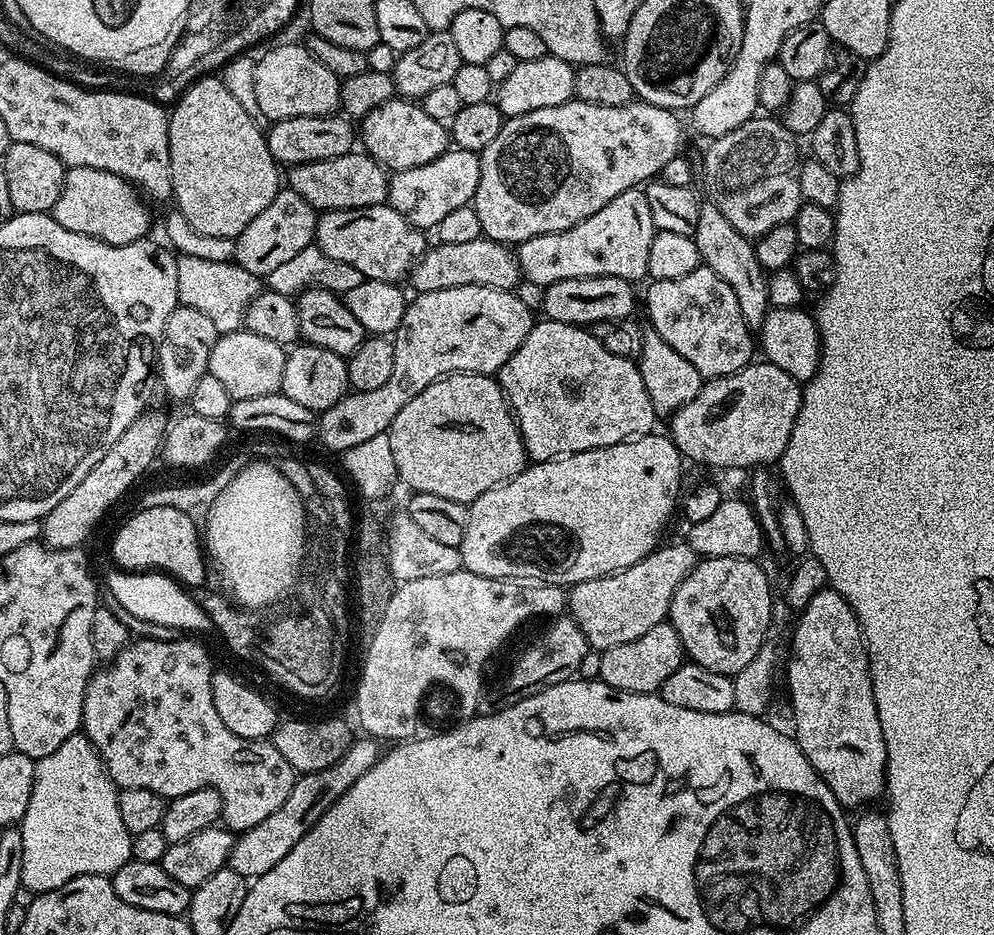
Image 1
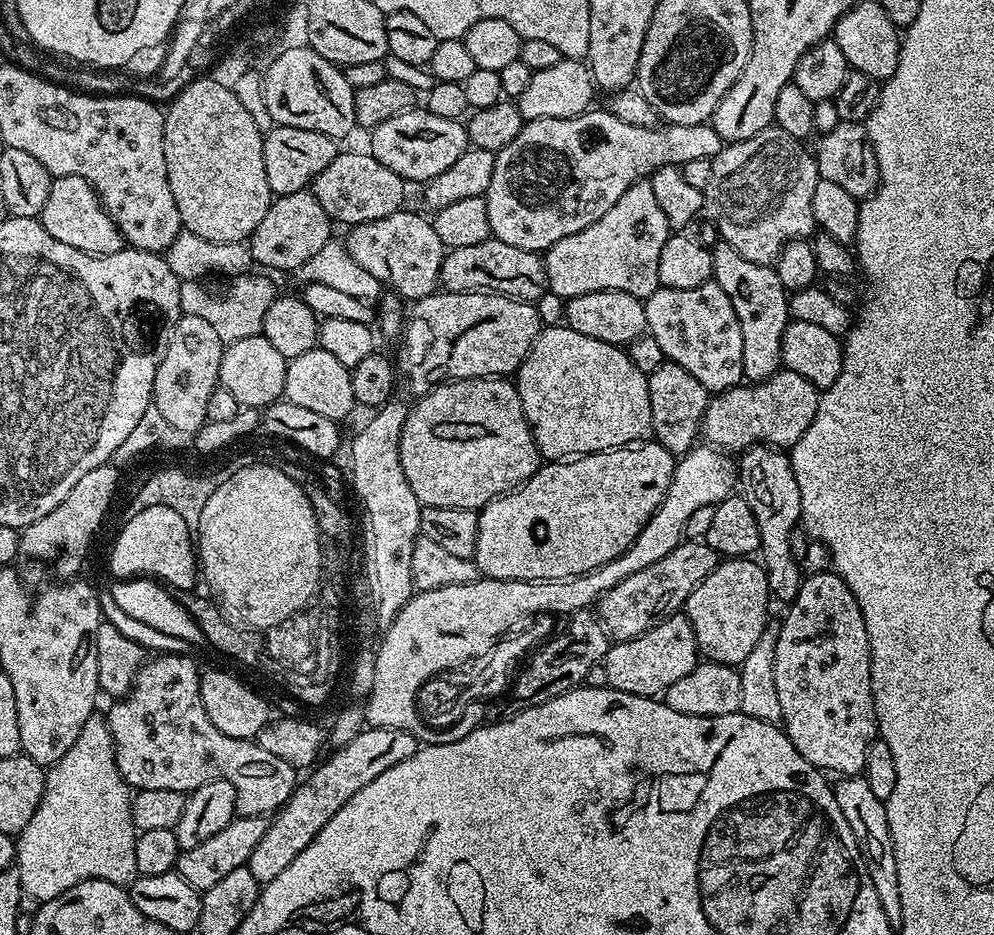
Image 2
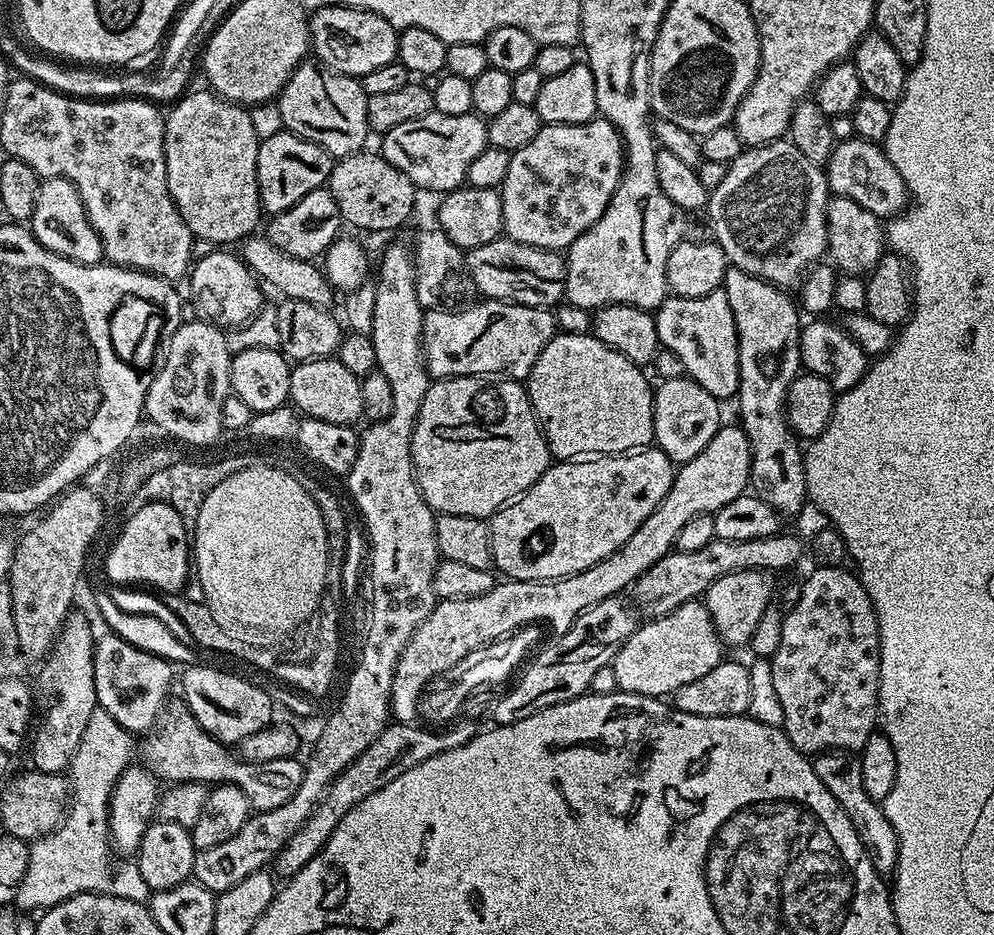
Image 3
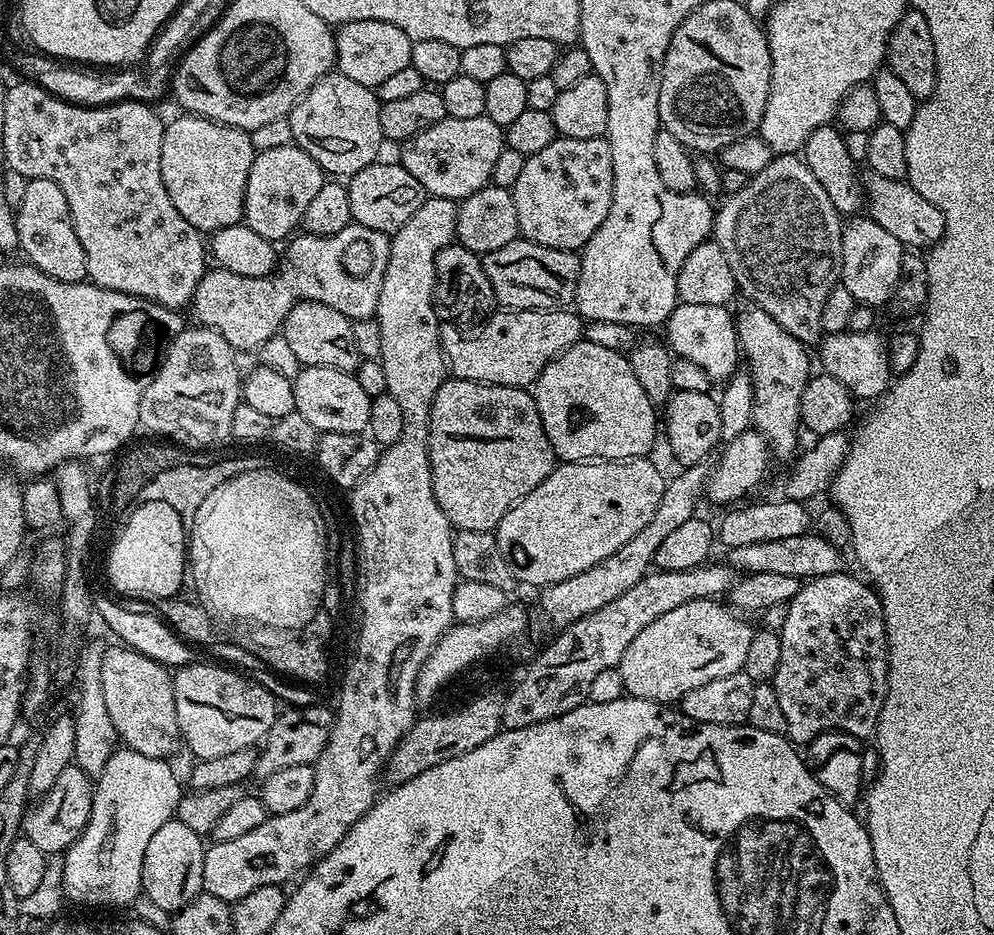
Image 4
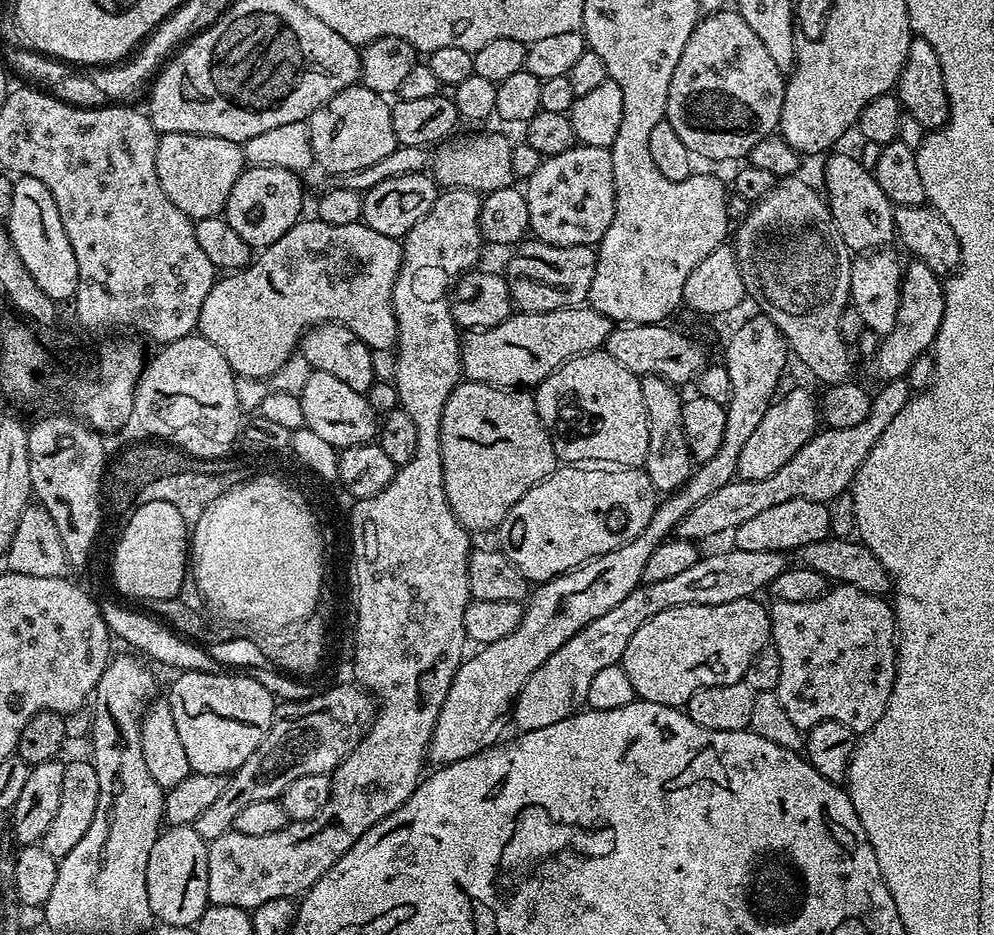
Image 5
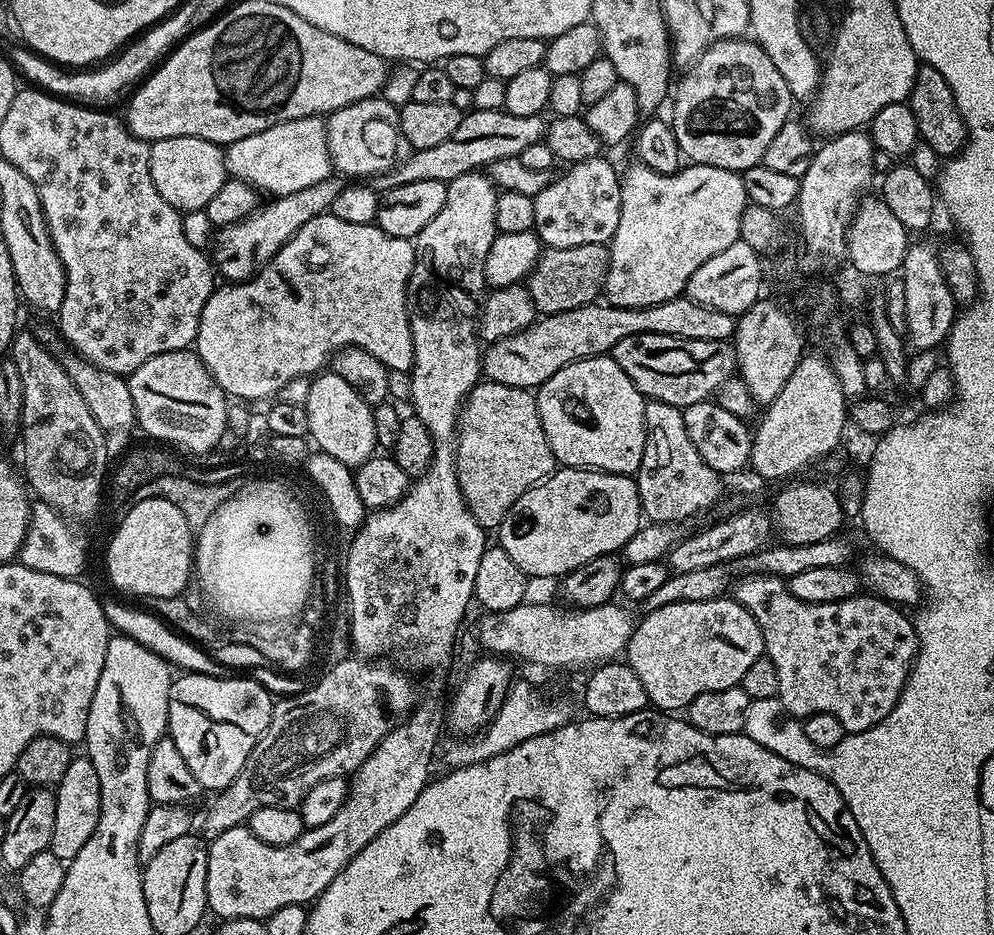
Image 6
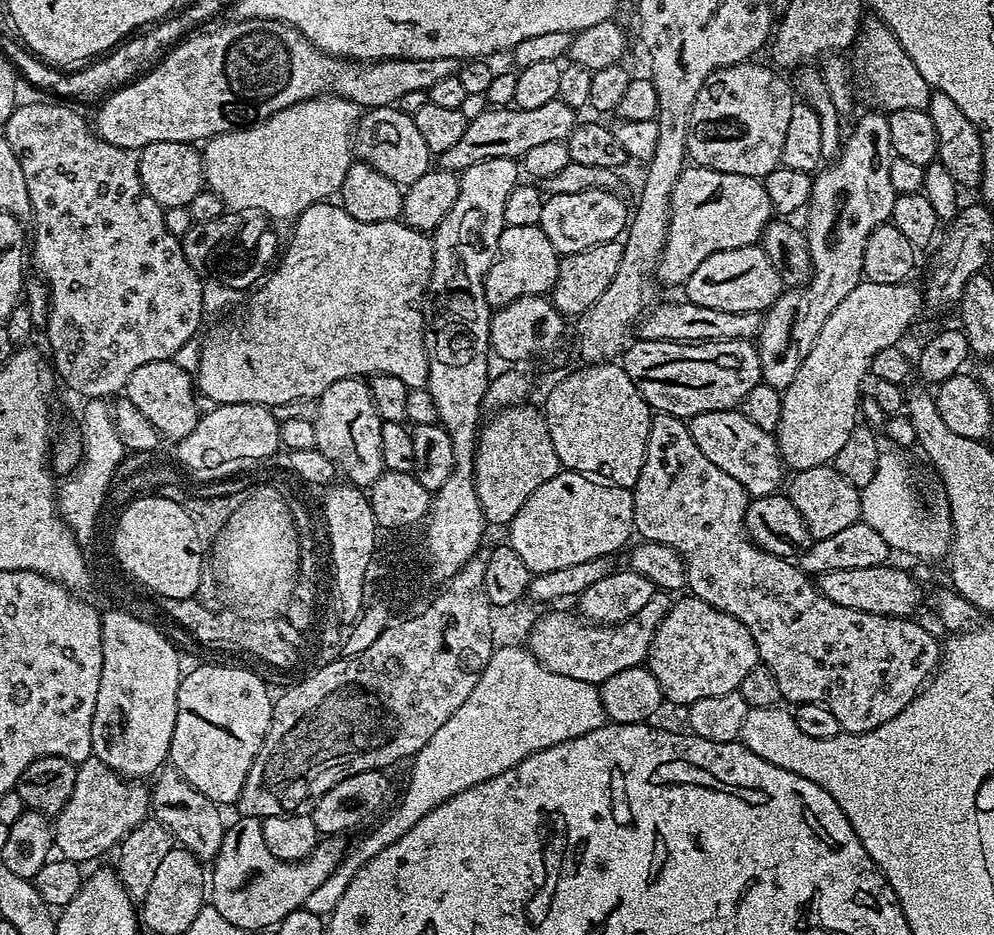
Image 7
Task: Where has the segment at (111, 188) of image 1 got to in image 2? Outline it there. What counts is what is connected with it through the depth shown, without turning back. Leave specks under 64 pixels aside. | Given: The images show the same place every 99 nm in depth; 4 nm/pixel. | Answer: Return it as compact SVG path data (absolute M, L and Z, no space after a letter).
M57 176L53 179L46 206L42 206L38 219L50 238L58 238L58 242L66 242L66 246L74 246L74 250L89 252L91 256L114 254L126 244L124 236L116 229L116 223L100 201L99 194L91 184L77 176Z

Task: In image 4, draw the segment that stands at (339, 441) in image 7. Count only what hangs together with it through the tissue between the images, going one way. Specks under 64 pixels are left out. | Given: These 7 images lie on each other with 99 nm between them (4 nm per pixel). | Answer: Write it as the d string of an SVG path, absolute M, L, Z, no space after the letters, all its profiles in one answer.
M304 366L292 381L292 389L296 411L316 428L317 433L356 434L367 429L372 397L362 390L353 373L334 370L330 366Z

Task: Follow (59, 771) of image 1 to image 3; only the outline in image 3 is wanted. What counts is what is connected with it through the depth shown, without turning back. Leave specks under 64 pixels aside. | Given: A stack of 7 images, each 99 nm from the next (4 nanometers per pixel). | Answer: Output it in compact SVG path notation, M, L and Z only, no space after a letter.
M98 706L94 714L90 714L90 722L86 722L78 750L74 750L70 765L70 803L68 811L64 813L64 820L41 840L31 841L26 878L22 878L19 888L14 892L17 909L47 910L83 892L130 898L130 902L139 904L149 899L150 889L142 879L135 859L117 855L108 830L108 803L112 791L120 775L133 760L133 733L118 726L118 722L114 722L114 718L110 718L110 714Z

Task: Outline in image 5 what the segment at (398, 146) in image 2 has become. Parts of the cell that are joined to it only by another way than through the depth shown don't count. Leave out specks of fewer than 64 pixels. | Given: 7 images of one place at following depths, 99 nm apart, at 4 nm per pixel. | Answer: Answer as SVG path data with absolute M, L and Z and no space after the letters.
M476 132L473 136L453 135L431 153L430 175L441 189L465 188L487 194L494 190L513 187L517 179L510 166L513 141L500 132Z

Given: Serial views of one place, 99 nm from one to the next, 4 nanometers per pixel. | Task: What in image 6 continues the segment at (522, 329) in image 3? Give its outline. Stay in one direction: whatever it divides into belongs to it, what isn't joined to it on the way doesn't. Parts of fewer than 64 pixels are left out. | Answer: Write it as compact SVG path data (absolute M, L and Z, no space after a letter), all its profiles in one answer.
M687 298L662 302L645 308L614 308L607 302L593 302L537 319L526 330L510 338L493 340L483 349L482 372L485 377L511 388L535 390L562 366L591 356L611 353L622 338L630 334L666 334L698 342L731 341L736 334L737 317Z

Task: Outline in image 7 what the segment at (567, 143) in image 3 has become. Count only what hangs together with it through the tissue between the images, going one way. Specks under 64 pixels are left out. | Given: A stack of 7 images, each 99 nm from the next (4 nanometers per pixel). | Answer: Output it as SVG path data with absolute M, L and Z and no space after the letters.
M600 188L582 190L578 194L548 196L542 206L540 229L546 238L550 238L550 246L554 246L561 257L590 250L590 246L598 246L602 242L620 240L625 235L630 219L629 205L624 205L620 198L617 193L603 192Z

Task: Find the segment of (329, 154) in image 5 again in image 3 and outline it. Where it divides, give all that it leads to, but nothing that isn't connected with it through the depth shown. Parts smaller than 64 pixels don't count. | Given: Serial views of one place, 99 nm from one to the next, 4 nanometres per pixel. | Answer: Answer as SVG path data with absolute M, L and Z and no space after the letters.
M304 59L294 70L279 94L278 107L287 131L322 146L333 158L353 156L367 145L370 129L364 87L357 77L335 72L315 59Z

